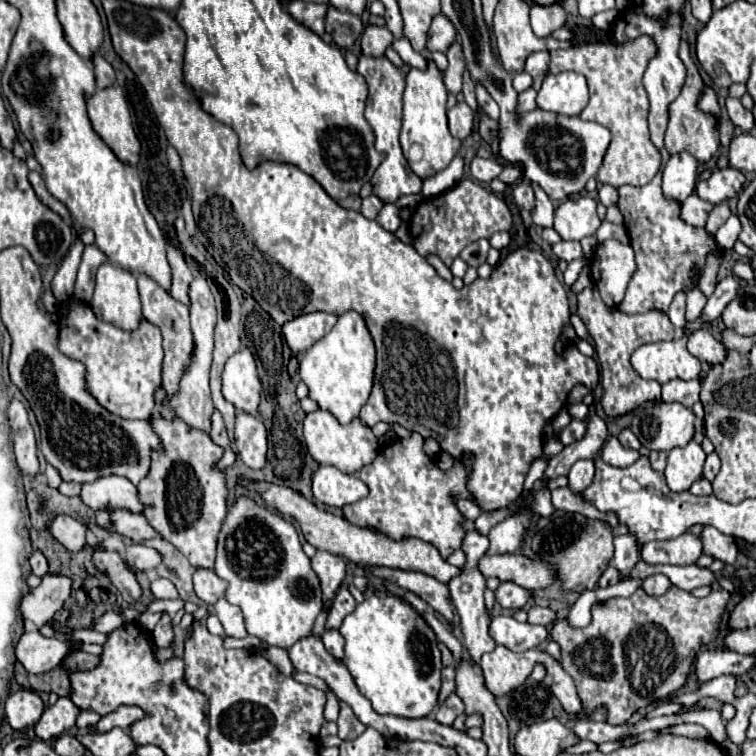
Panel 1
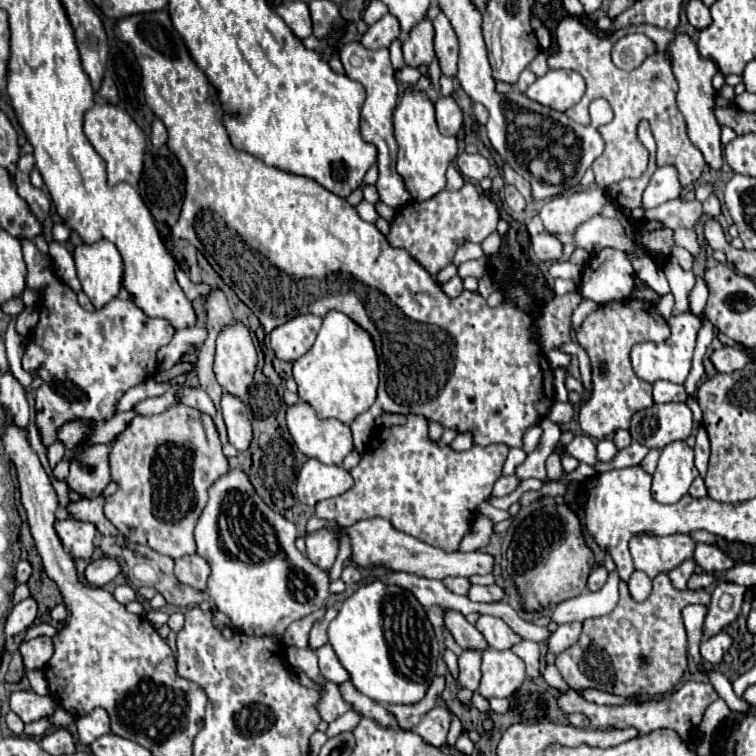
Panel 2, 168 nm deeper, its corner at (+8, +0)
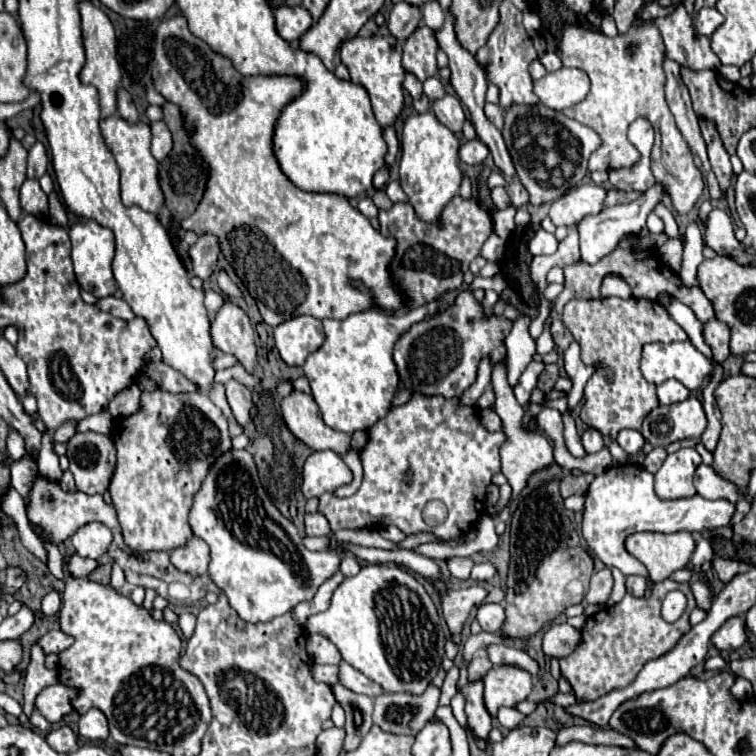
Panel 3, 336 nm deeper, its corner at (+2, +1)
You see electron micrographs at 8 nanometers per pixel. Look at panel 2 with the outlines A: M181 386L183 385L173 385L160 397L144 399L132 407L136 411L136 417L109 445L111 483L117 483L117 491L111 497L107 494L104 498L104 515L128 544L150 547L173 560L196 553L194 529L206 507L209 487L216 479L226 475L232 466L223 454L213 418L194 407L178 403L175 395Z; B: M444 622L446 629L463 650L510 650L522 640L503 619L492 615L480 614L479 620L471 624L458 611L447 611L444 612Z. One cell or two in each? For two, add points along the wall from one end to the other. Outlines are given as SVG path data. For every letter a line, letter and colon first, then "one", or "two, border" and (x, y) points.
A: two, border (177, 402), (151, 416), (136, 416)
B: two, border (474, 624), (483, 636), (490, 647)

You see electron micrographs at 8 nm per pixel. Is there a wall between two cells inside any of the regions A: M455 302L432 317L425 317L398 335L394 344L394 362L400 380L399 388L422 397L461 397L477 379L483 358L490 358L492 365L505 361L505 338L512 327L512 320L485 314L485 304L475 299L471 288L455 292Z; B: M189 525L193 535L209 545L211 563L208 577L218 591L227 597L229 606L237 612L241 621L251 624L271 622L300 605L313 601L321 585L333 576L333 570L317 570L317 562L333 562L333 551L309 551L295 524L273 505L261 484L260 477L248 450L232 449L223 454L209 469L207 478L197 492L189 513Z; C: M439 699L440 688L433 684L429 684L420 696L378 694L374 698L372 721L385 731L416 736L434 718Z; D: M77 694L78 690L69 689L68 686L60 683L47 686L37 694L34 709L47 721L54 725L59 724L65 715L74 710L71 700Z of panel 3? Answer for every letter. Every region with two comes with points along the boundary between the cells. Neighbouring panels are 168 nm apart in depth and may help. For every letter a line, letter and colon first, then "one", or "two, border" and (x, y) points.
A: one
B: one
C: one
D: one

